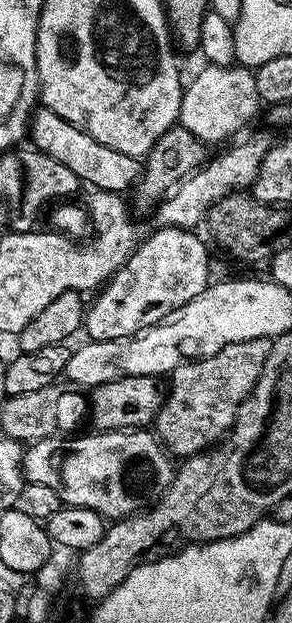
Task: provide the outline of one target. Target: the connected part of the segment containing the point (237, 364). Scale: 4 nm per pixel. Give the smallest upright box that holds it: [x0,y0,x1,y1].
[154,337,272,458]

